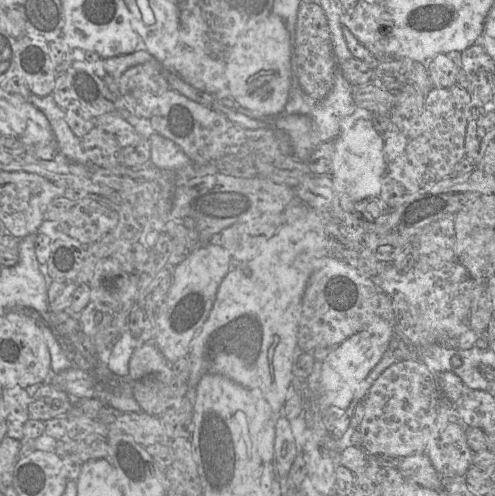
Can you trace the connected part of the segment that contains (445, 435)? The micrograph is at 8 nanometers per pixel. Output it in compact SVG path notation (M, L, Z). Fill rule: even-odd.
M460 422L448 423L425 453L442 479L465 479L465 474L472 464L473 451L467 444L465 428Z

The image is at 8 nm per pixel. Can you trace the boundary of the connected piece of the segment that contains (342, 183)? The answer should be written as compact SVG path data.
M358 119L349 129L341 132L334 140L334 153L330 175L336 191L346 193L352 200L359 201L370 196L379 196L381 178L387 162L381 145L381 134L369 119Z

